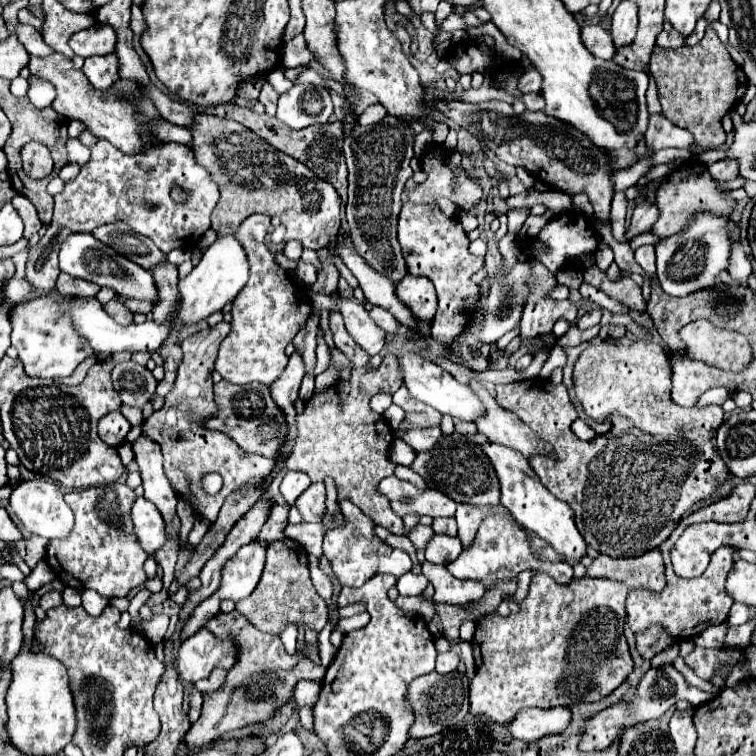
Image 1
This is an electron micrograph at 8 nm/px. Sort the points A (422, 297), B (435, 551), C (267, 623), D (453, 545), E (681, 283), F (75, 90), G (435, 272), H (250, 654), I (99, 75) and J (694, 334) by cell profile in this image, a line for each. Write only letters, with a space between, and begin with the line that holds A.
A
B D
C
E
F
G
H
I
J

